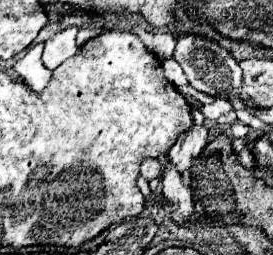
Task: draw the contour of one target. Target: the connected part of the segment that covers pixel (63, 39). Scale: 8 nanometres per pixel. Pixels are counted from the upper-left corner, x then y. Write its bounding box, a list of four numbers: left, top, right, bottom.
[42,28,78,70]

